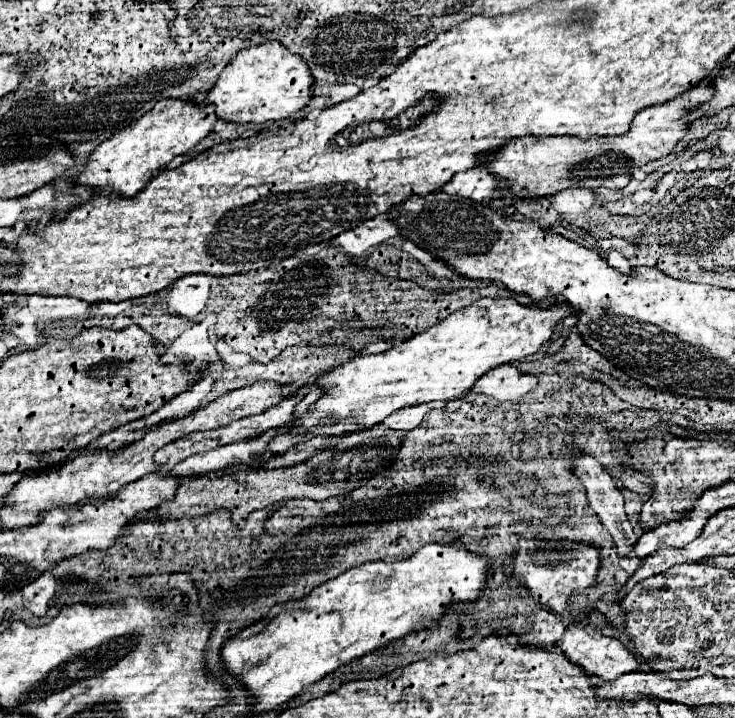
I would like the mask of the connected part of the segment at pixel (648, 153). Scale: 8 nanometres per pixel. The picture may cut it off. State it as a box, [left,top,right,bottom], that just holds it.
[485,81,715,199]

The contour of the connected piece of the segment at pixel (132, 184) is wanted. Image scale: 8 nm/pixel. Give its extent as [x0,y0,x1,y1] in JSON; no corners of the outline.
[71,99,217,197]

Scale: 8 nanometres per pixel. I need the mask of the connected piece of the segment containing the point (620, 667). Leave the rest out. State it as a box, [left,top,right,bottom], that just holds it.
[555,621,639,679]

